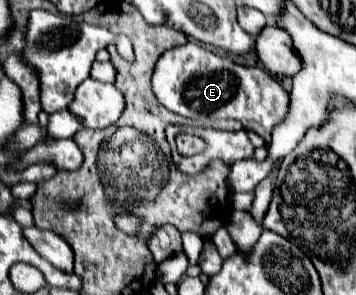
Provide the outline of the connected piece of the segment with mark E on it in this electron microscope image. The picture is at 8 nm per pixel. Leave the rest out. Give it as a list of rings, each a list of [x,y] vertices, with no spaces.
[[[196,41],[174,47],[158,59],[152,75],[152,91],[166,109],[182,117],[236,119],[246,131],[260,135],[266,147],[270,147],[270,131],[286,119],[286,111],[290,109],[290,93],[268,71],[238,65],[228,57],[200,47]]]

